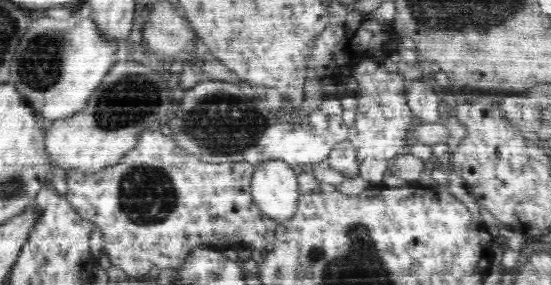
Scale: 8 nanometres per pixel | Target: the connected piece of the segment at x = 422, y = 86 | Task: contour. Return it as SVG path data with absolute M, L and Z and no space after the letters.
M430 75L422 79L414 79L407 83L407 103L415 119L420 123L432 124L439 119L438 111L440 99L432 89Z

